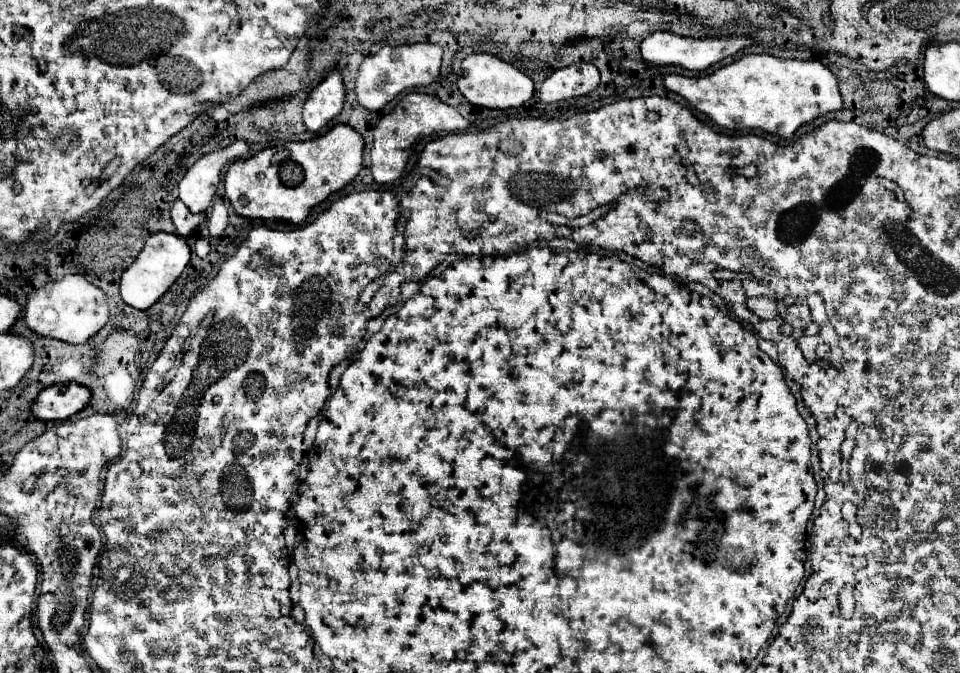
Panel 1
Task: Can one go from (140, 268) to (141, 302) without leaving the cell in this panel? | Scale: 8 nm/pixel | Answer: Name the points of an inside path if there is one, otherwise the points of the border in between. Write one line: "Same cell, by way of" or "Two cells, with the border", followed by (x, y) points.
Same cell, by way of (138, 285)

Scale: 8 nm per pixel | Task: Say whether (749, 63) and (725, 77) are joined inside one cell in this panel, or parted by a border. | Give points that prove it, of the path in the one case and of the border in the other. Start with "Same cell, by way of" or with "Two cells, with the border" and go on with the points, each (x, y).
Same cell, by way of (737, 70)

